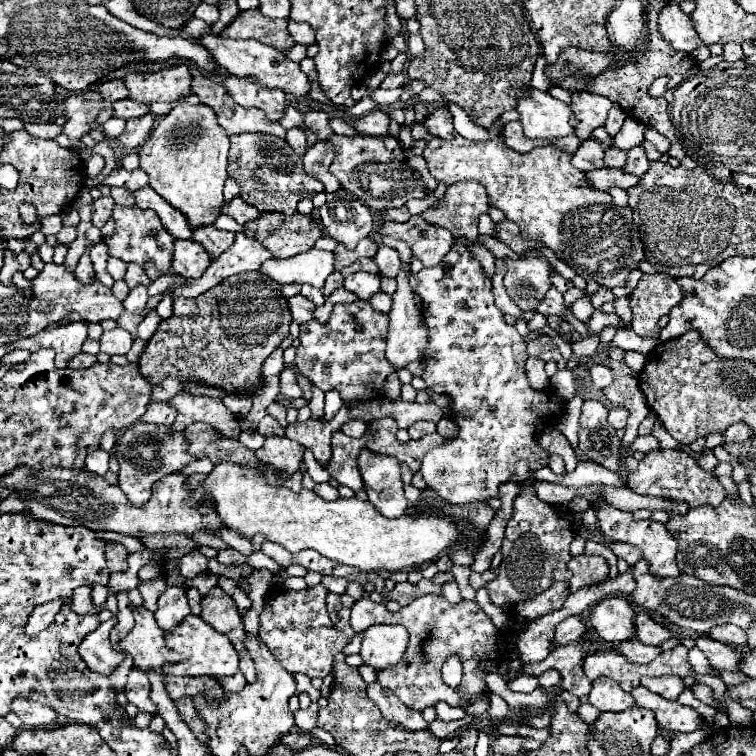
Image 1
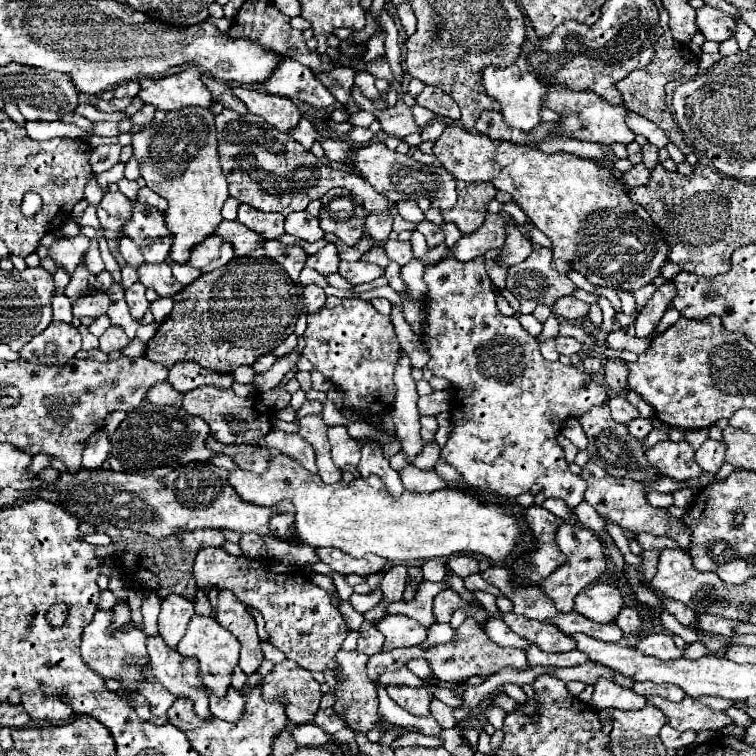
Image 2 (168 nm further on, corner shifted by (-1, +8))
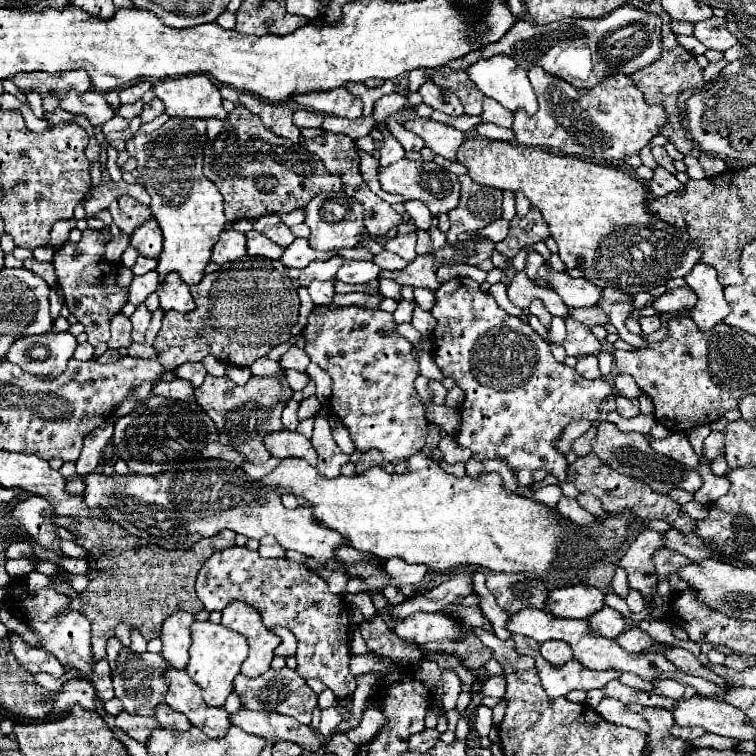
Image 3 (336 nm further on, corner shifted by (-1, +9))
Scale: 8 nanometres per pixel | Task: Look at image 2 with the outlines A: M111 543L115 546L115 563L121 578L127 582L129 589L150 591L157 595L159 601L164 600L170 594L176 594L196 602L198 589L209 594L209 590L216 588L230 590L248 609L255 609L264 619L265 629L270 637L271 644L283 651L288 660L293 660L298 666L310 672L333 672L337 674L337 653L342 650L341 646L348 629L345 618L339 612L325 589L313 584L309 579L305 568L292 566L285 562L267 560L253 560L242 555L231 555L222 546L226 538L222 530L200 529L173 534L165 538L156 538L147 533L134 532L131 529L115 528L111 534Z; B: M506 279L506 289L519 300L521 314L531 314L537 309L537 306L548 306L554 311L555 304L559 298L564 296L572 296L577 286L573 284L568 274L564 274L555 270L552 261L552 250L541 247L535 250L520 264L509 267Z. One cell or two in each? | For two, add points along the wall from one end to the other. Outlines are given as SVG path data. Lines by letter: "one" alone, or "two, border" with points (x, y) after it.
A: two, border (221, 547), (204, 547), (196, 555), (192, 565), (192, 573), (193, 580), (198, 588)
B: one

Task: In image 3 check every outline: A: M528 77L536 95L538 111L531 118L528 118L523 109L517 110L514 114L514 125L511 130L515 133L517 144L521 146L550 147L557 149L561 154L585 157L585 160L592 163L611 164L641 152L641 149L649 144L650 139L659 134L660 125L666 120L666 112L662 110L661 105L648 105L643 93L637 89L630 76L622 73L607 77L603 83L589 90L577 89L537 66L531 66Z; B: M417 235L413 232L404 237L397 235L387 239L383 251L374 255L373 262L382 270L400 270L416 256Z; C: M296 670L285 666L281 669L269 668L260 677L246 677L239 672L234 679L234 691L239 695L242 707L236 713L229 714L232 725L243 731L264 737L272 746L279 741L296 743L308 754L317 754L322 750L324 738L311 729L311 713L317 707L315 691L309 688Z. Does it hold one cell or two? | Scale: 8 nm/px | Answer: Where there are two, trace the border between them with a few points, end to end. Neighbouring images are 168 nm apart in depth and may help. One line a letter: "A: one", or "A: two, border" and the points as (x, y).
A: one
B: two, border (385, 250), (395, 252), (407, 262)
C: two, border (242, 706), (251, 709), (267, 709), (281, 712), (293, 716), (308, 726)

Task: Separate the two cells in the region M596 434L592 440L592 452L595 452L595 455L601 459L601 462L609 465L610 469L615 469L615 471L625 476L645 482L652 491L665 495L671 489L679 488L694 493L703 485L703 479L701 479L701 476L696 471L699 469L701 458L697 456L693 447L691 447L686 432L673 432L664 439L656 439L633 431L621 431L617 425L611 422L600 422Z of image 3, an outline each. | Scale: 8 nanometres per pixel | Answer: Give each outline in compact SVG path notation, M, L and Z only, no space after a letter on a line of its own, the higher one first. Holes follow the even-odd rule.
M600 422L596 434L592 440L592 452L595 452L601 462L625 476L645 482L652 491L665 495L671 489L679 488L694 493L703 485L703 479L696 470L686 469L682 463L654 451L648 440L649 436L633 431L621 431L611 422Z
M673 432L664 439L649 437L648 440L651 448L657 453L662 453L662 455L682 463L686 469L699 469L701 458L691 447L686 432Z

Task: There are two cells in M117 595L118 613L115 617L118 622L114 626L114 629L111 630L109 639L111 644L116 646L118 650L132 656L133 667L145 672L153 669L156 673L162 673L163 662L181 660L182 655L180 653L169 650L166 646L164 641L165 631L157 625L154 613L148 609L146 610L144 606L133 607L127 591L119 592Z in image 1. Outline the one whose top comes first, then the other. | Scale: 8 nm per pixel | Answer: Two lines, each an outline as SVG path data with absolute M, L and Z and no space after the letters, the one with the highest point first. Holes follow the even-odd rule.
M127 591L119 592L117 595L118 613L115 617L118 622L111 630L111 635L109 635L110 642L114 646L117 646L121 638L125 638L125 634L128 634L129 629L133 628L135 623L133 604L127 595Z
M136 606L133 607L133 617L134 627L116 646L132 656L133 667L145 672L153 669L156 673L162 673L163 662L181 660L180 653L166 646L165 631L157 625L154 613L144 606Z

